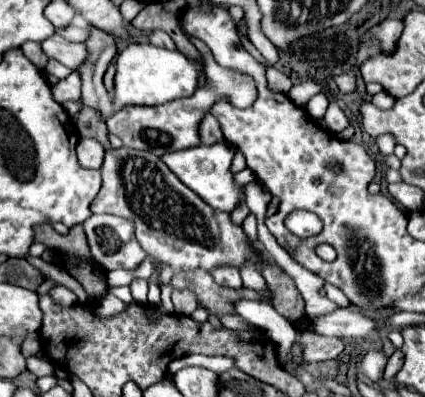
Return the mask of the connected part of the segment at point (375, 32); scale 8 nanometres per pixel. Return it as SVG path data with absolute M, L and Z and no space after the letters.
M385 20L385 22L377 24L375 28L371 28L371 30L361 38L361 42L365 42L369 36L375 36L375 38L381 40L383 54L387 54L387 52L393 52L393 50L395 50L395 42L399 40L401 32L403 32L403 22Z

